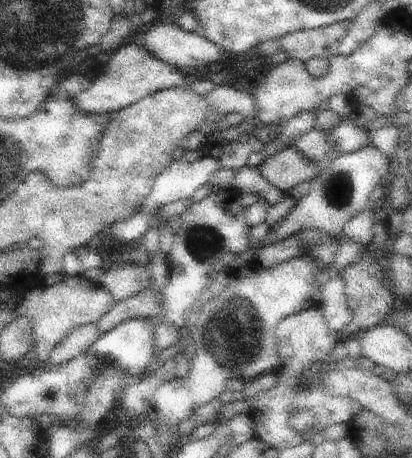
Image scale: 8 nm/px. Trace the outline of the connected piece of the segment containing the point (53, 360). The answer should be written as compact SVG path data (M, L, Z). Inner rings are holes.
M87 323L87 325L81 325L77 329L73 329L67 339L57 345L51 353L49 353L49 363L51 367L55 365L61 365L73 357L79 357L79 355L87 355L91 351L91 345L95 341L101 341L101 335L97 331L97 325L93 323Z

